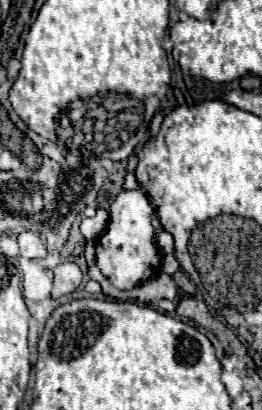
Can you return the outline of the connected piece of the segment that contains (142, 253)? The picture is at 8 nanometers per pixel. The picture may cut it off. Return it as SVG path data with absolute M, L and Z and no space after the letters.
M123 189L111 203L109 227L97 241L97 267L117 289L133 289L135 285L159 273L161 253L153 239L151 215L153 207L147 201L145 193L139 189L133 191Z

